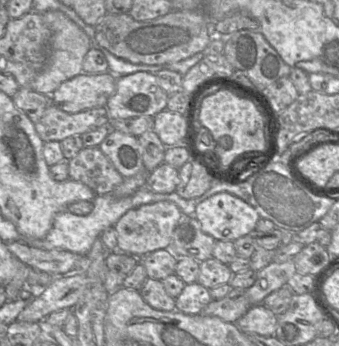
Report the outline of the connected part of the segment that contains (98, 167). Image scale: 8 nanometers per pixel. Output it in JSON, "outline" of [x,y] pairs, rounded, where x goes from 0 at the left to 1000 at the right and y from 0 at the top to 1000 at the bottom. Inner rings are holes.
{"outline":[[[292,425],[245,428],[198,477],[204,517],[260,538],[283,564],[324,561],[369,517]]]}

